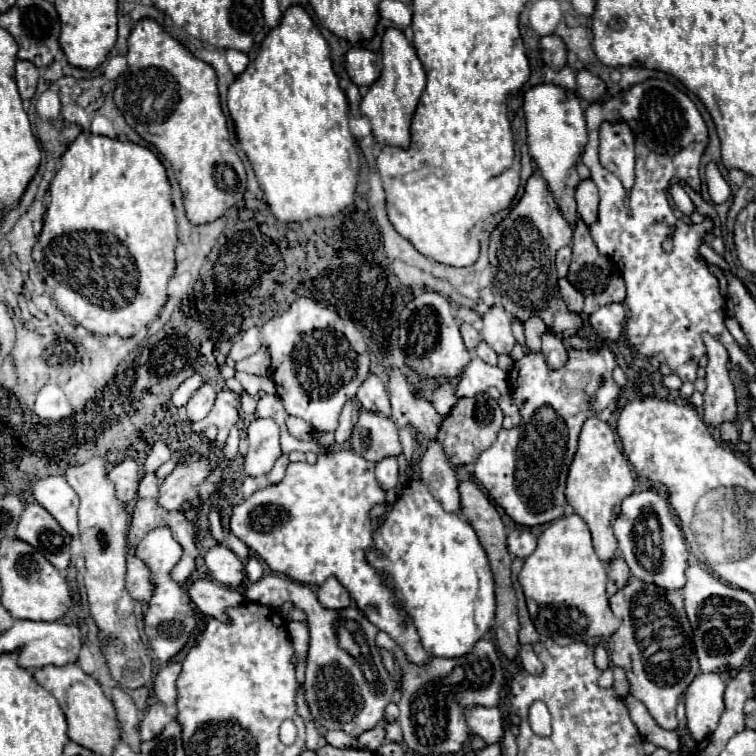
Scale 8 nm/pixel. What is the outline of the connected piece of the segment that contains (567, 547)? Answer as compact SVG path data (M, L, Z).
M577 514L563 516L555 522L551 522L543 530L543 534L539 536L535 552L523 564L523 570L519 574L519 584L525 592L531 620L533 620L537 632L541 634L541 638L545 638L545 634L547 634L557 644L587 642L591 638L609 638L619 628L617 618L611 614L607 592L605 592L607 570L593 550L589 526Z

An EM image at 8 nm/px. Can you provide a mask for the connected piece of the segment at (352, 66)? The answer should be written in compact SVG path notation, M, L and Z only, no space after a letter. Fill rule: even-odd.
M363 48L349 50L345 56L345 66L347 66L347 76L355 86L371 86L381 74L379 56Z

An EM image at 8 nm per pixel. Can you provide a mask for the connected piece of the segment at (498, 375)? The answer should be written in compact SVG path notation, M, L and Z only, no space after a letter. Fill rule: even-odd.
M473 358L471 364L467 366L463 378L459 378L455 394L457 394L457 400L461 400L461 398L483 394L491 386L495 386L501 394L509 394L507 374L497 366L489 366L481 358Z

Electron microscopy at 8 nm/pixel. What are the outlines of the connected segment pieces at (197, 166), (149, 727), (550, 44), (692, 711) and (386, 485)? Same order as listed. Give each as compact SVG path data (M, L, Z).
M143 18L137 22L129 36L127 52L127 72L117 78L115 104L123 112L125 122L149 144L153 144L159 154L169 160L175 170L175 178L181 186L185 212L191 224L209 224L221 218L231 206L243 200L247 192L247 178L241 158L229 142L229 132L225 124L225 114L219 104L217 76L215 70L195 58L181 42L171 38L155 20Z
M161 702L151 704L145 710L145 718L141 722L141 740L151 740L159 736L161 730L167 726L167 722L171 722L171 714L167 712L167 708Z
M543 36L539 48L545 64L555 68L563 68L567 64L567 46L559 36Z
M699 674L685 694L687 728L693 740L701 742L717 728L725 710L725 680L719 674Z
M385 458L375 464L375 478L383 490L393 490L399 486L399 464L397 458Z

